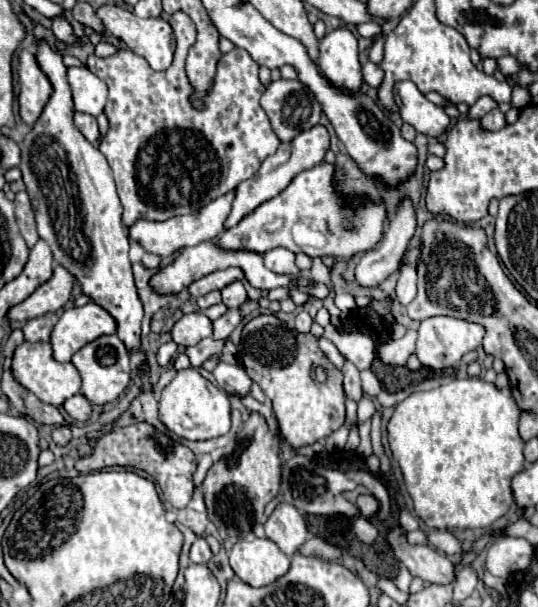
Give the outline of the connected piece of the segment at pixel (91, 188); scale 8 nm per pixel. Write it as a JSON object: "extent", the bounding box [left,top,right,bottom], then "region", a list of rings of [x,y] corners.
{"extent":[20,39,144,353],"region":[[[44,39],[36,41],[34,55],[54,89],[32,131],[20,143],[20,171],[32,199],[38,235],[50,245],[54,261],[74,275],[82,293],[114,317],[116,335],[126,349],[138,353],[142,351],[140,323],[144,311],[128,261],[128,229],[122,223],[122,205],[112,171],[98,147],[88,143],[72,121],[74,103],[62,55]]]}

